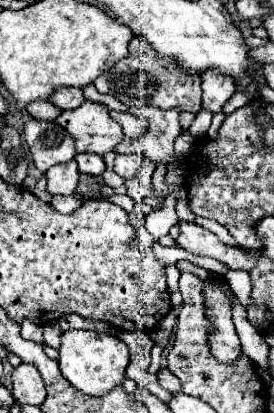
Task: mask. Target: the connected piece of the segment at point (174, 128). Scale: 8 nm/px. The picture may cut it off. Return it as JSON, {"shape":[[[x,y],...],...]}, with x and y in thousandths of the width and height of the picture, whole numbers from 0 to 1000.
{"shape":[[[478,259],[478,274],[536,298],[536,322],[515,337],[449,332],[427,351],[427,370],[529,370],[558,395],[639,390],[631,346],[661,322],[646,264],[566,264],[566,259]]]}

